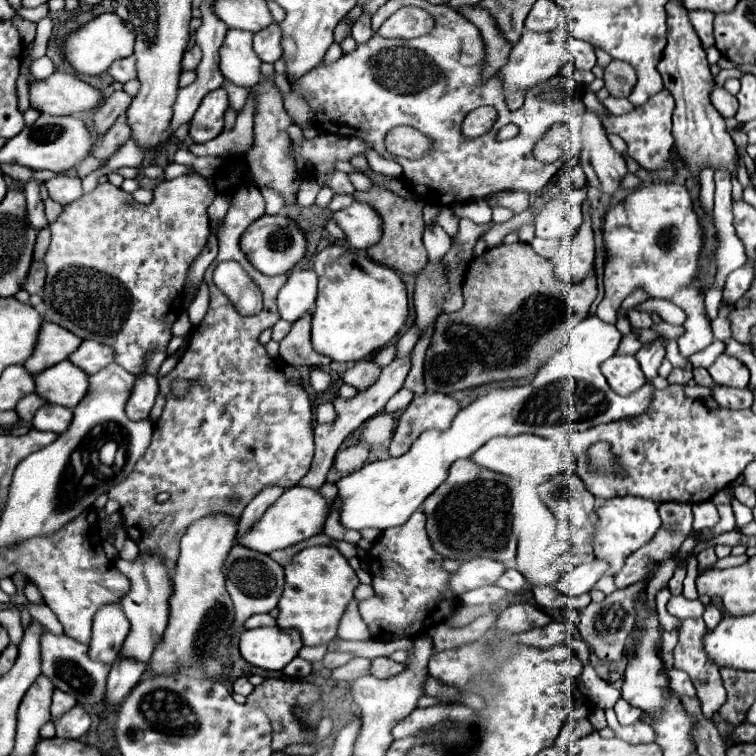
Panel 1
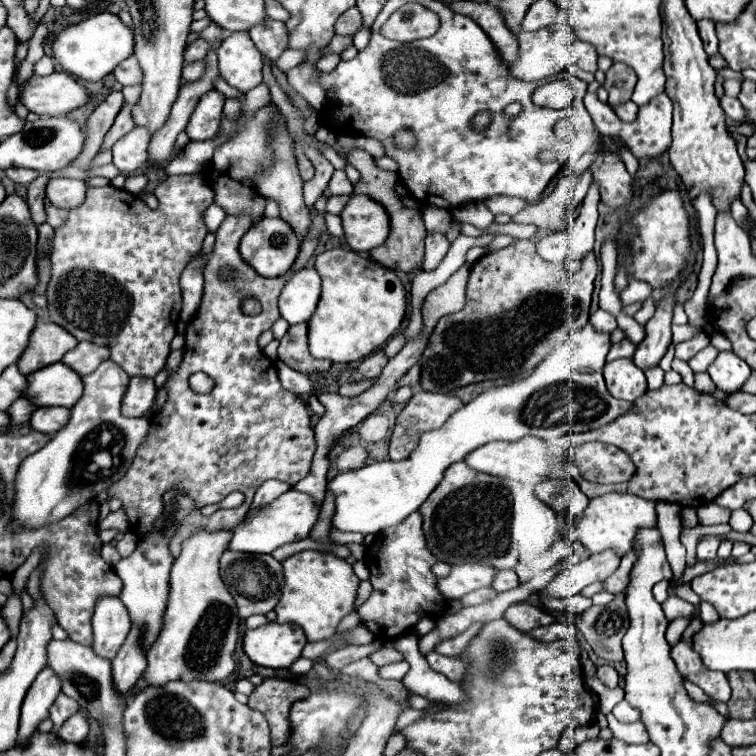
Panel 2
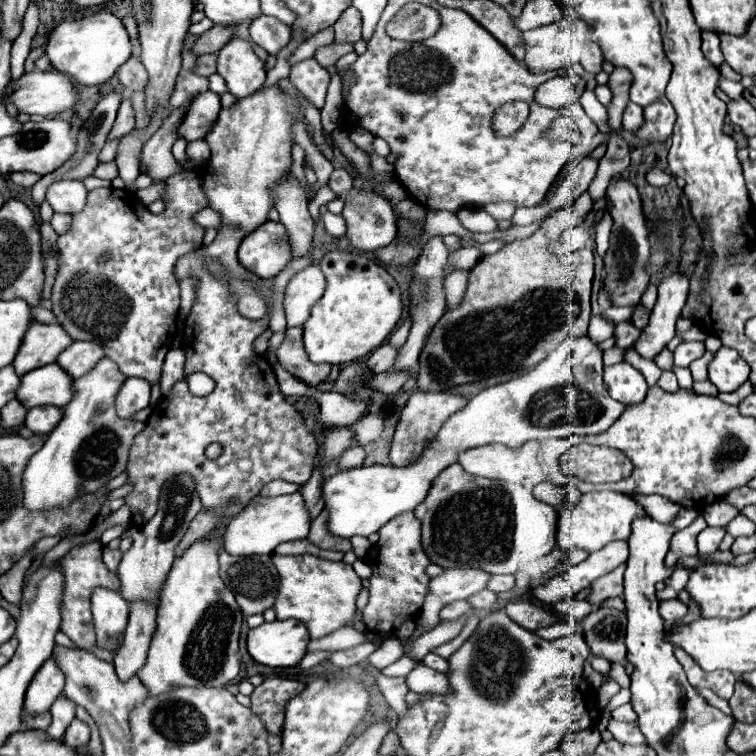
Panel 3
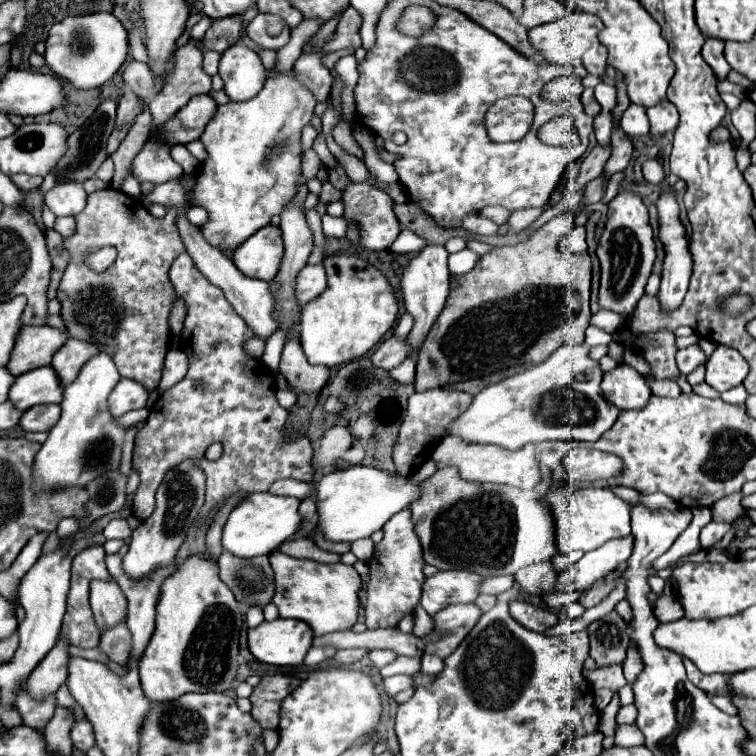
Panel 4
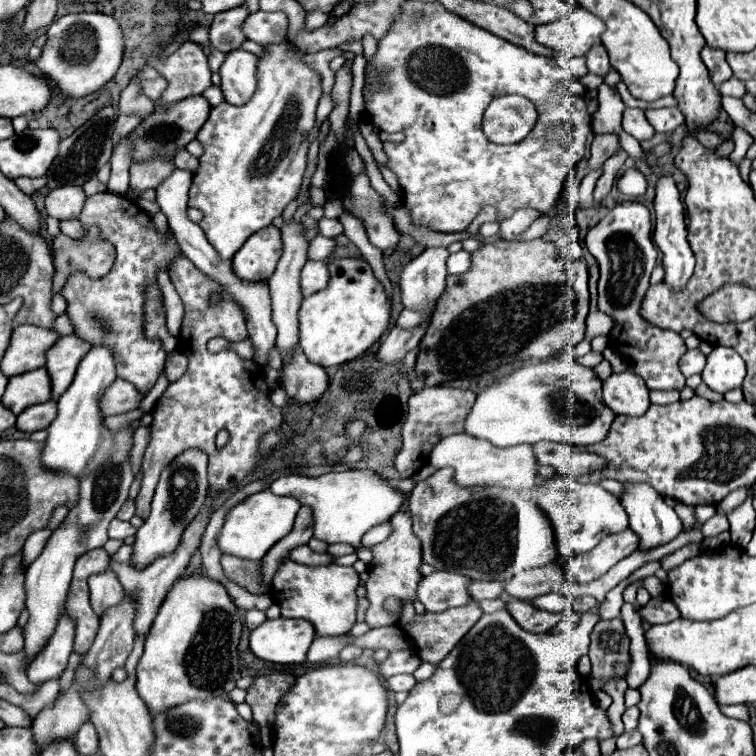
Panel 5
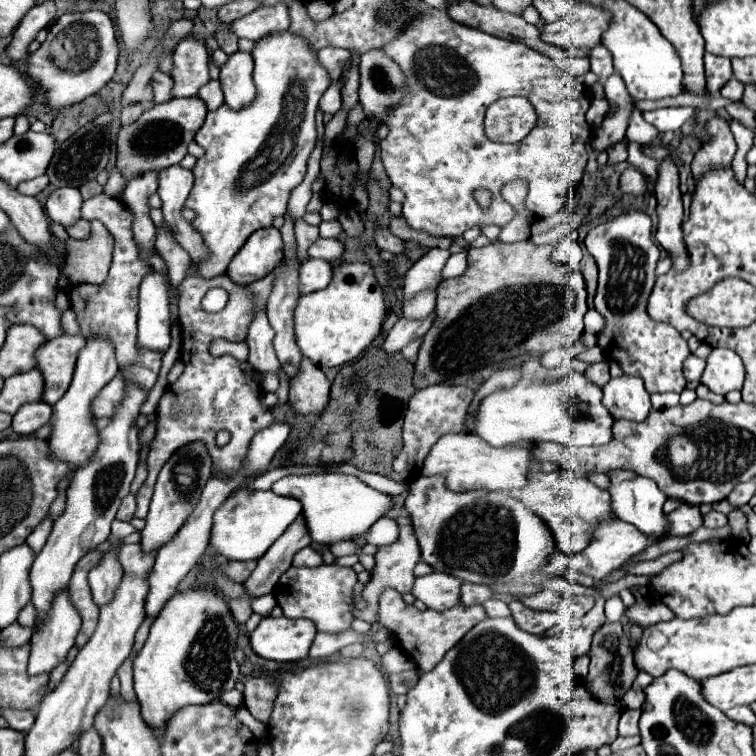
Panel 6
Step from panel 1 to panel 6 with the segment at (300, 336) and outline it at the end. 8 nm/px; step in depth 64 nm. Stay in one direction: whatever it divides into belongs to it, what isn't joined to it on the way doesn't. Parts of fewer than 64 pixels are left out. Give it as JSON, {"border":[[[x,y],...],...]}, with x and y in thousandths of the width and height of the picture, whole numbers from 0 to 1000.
{"border":[[[399,474],[392,497],[384,503],[381,529],[397,548],[426,545],[434,534],[437,505],[429,492],[413,481],[413,476]]]}

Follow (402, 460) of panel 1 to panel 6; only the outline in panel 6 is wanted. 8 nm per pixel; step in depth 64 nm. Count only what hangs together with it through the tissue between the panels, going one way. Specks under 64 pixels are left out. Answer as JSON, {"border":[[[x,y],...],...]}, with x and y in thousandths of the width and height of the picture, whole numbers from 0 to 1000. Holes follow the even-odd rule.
{"border":[[[696,481],[677,513],[651,519],[635,532],[624,571],[651,590],[722,582],[754,590],[794,590],[810,582],[810,561],[812,553],[796,534],[796,513],[783,508],[772,492]],[[431,624],[431,627],[407,627],[407,630],[378,630],[370,632],[368,638],[360,640],[360,651],[368,656],[386,656],[392,661],[399,664],[399,677],[402,685],[407,688],[407,701],[413,714],[426,717],[426,720],[442,720],[450,714],[471,714],[474,709],[479,709],[481,704],[487,704],[487,698],[505,685],[516,672],[519,672],[519,656],[500,651],[495,646],[489,646],[487,640],[481,640],[474,630],[460,630],[460,627],[444,627],[444,624]]]}

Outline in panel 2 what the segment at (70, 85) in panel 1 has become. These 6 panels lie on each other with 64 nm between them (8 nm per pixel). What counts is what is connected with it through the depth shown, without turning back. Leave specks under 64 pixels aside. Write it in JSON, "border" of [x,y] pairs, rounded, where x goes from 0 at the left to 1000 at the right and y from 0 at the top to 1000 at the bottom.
{"border":[[[69,95],[66,101],[42,101],[29,119],[29,135],[40,148],[63,153],[87,153],[114,140],[119,122],[90,95]]]}

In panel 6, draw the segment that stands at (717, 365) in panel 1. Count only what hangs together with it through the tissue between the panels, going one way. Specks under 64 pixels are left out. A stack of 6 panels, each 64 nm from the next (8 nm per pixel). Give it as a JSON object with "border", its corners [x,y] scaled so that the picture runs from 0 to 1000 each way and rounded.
{"border":[[[944,460],[934,474],[934,489],[926,503],[942,519],[955,524],[968,516],[979,516],[984,505],[984,484],[979,471],[963,460]]]}

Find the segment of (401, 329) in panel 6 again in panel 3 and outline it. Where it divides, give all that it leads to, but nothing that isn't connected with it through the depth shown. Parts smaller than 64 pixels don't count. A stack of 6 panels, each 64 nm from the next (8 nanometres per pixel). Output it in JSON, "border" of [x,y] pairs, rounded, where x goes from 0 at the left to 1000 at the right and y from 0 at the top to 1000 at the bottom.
{"border":[[[505,455],[503,460],[497,460],[487,476],[484,476],[484,484],[500,495],[500,492],[511,492],[516,484],[519,484],[519,476],[524,476],[524,460],[519,460],[516,455]]]}

